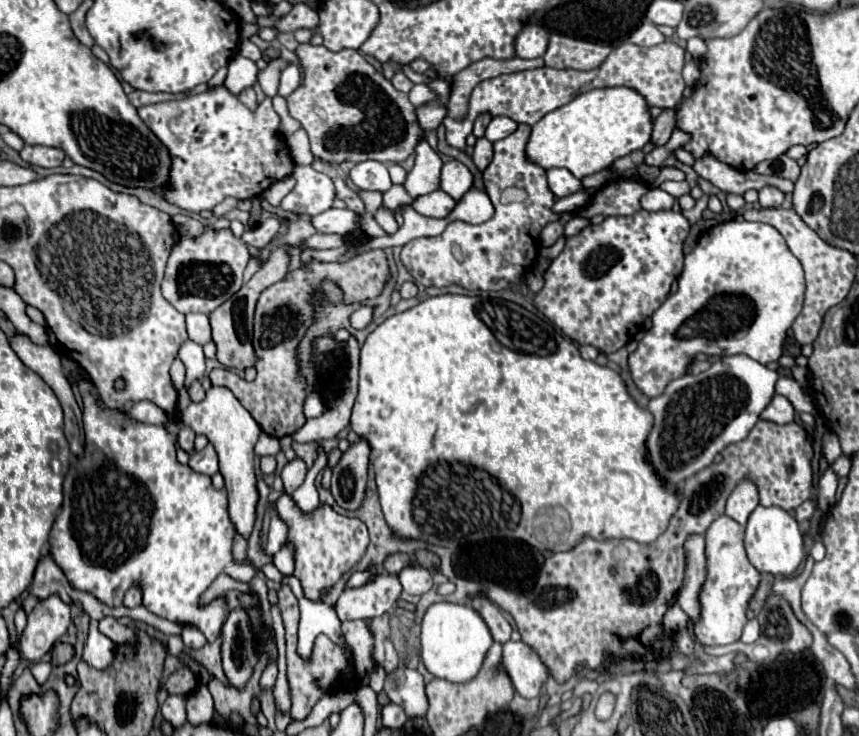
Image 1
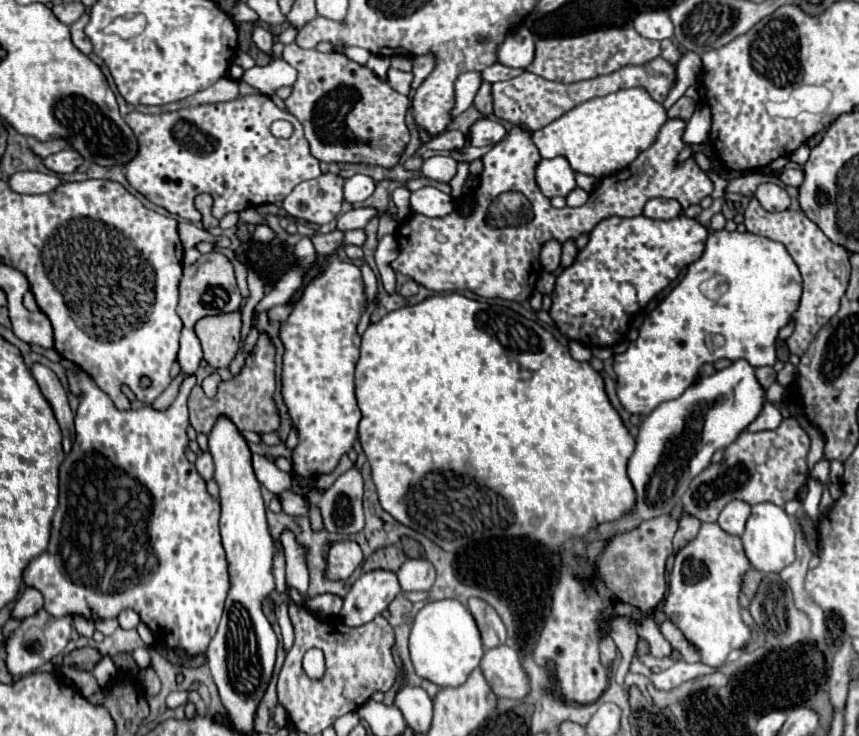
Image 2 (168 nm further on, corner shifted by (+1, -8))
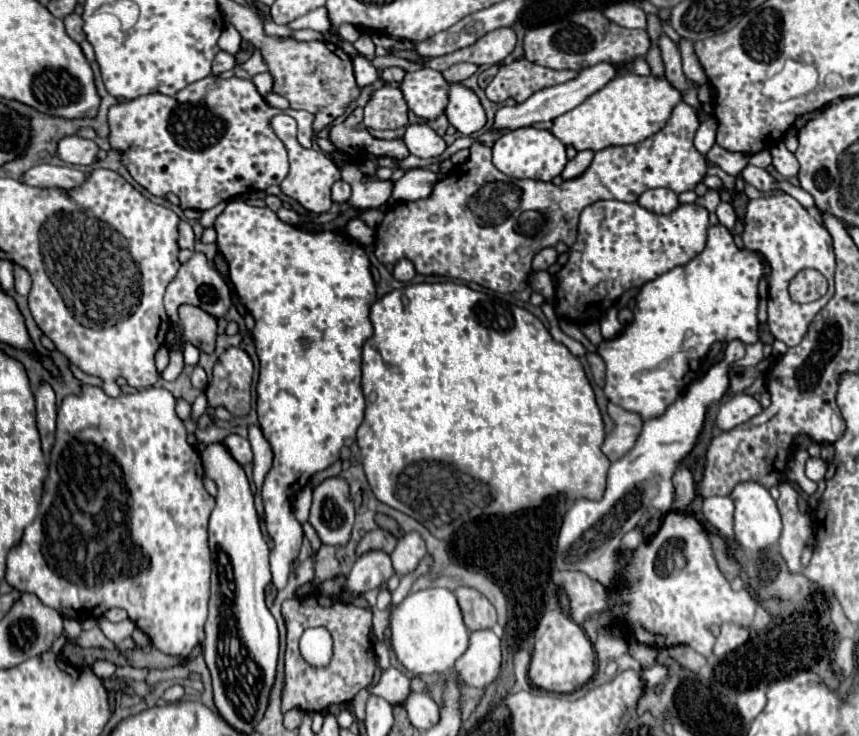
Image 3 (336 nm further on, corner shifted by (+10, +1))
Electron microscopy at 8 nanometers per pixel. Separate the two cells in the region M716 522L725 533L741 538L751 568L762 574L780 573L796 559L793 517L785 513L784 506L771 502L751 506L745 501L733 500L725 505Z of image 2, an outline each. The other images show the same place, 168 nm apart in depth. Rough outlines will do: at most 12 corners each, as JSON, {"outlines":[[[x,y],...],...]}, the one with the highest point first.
{"outlines":[[[733,500],[721,511],[718,525],[743,536],[751,505]],[[751,506],[741,541],[751,568],[780,573],[796,559],[784,506]]]}

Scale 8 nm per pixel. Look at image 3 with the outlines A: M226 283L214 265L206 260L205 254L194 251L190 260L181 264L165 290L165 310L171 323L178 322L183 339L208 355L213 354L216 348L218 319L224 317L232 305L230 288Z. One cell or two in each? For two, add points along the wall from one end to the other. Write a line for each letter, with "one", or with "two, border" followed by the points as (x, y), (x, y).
A: two, border (217, 319), (200, 307), (185, 303), (178, 309), (178, 321)

